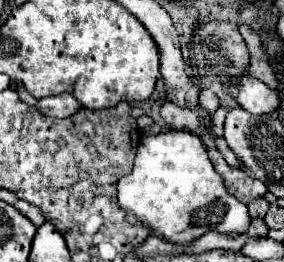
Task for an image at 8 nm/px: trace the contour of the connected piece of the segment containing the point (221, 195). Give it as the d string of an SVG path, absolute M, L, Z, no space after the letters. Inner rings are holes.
M167 130L159 132L157 136L143 138L135 156L133 172L129 176L123 176L117 184L117 198L119 206L141 218L141 222L151 228L151 233L157 233L173 244L189 244L195 238L199 238L199 234L211 230L217 230L221 234L231 234L231 232L243 234L251 224L247 206L227 192L221 174L217 174L213 164L209 162L207 148L203 146L201 138L197 134L183 130Z

